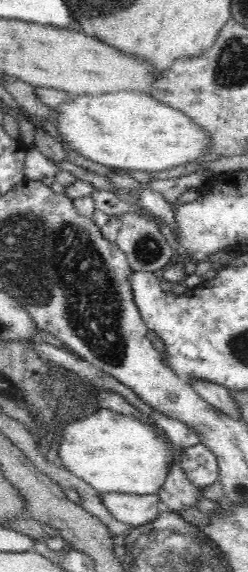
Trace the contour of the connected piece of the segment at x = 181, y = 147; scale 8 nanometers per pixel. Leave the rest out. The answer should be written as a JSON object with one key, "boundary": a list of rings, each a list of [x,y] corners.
{"boundary":[[[119,91],[99,94],[73,94],[69,100],[63,101],[55,114],[50,117],[59,136],[72,151],[76,151],[86,159],[111,169],[134,170],[143,172],[160,172],[196,162],[200,156],[208,155],[210,136],[194,124],[185,113],[154,99],[148,93]]]}

